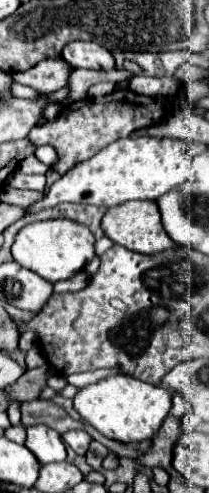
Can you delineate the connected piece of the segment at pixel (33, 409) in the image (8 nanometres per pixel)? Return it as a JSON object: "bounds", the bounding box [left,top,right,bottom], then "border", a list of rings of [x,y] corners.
{"bounds":[21,399,105,445],"border":[[[35,399],[29,403],[21,403],[21,425],[23,427],[31,427],[43,423],[55,431],[59,431],[61,435],[71,431],[71,429],[85,429],[95,441],[101,441],[105,445],[105,435],[97,433],[97,429],[89,427],[85,421],[73,421],[59,405],[55,405],[53,401],[43,401],[43,399]]]}

